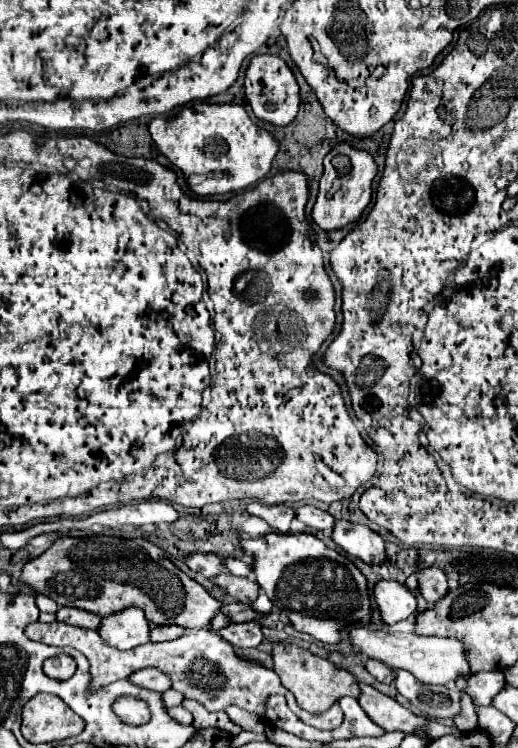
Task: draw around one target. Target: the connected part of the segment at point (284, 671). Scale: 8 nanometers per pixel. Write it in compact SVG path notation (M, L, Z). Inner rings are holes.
M274 642L272 660L274 660L274 672L280 676L282 684L294 694L298 706L306 712L320 714L332 708L332 704L336 704L344 696L352 698L360 696L360 684L352 672L348 672L346 668L338 668L334 662L324 660L296 644Z

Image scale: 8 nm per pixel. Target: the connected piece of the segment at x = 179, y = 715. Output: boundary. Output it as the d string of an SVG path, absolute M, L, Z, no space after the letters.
M182 706L170 708L170 710L168 710L168 714L170 714L176 722L180 722L180 724L184 724L184 726L190 726L190 724L192 724L192 714L190 714L188 710L184 710Z

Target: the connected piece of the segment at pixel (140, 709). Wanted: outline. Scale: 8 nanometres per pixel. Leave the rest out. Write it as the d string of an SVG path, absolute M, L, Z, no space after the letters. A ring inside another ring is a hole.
M120 698L116 704L114 704L114 712L128 724L144 724L148 722L150 718L150 712L148 712L148 706L142 702L142 700L136 700L136 698Z

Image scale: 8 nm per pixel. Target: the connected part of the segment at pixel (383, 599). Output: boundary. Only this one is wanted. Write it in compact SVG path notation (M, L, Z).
M380 580L374 586L374 602L386 626L406 620L416 612L416 598L412 592L394 580Z

